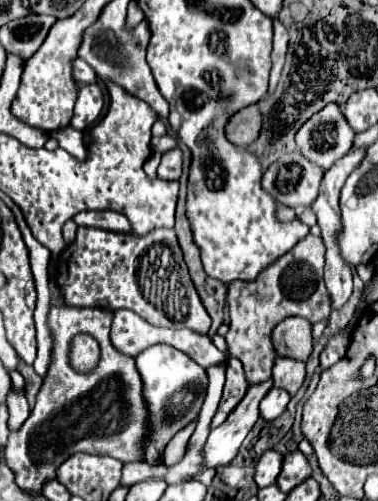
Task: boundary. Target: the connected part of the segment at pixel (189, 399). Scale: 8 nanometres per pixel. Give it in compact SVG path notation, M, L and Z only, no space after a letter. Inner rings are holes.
M154 344L140 352L136 356L138 370L142 372L144 388L146 388L146 400L150 400L150 420L154 420L154 428L150 434L150 444L146 444L146 456L144 460L148 464L160 464L166 442L182 430L186 424L194 420L194 416L200 412L200 406L204 402L208 376L202 366L198 366L190 356L186 356L182 350L172 348L168 344ZM192 386L194 392L180 392L184 388Z

